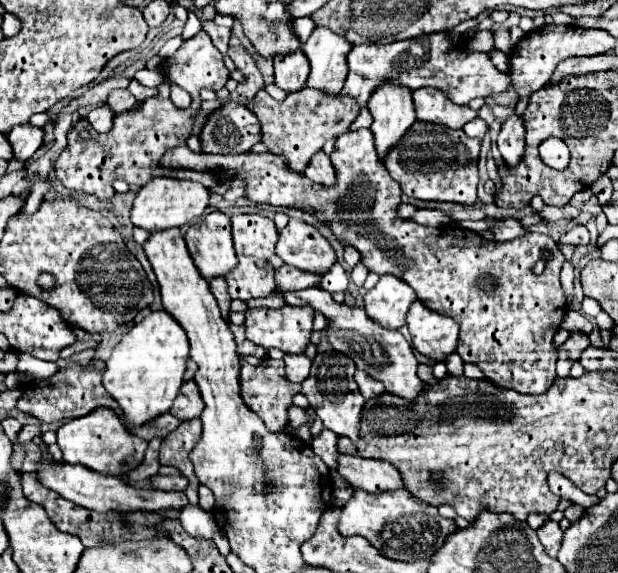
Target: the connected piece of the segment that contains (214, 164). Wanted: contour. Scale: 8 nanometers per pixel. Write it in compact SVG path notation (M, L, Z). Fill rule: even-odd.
M368 128L342 134L336 140L336 146L330 158L332 158L332 164L336 166L336 178L338 178L338 184L334 188L304 186L304 176L292 172L286 164L286 158L274 156L270 152L266 154L246 152L246 154L236 154L236 156L218 156L218 154L196 154L186 146L178 146L164 154L162 164L194 168L194 170L212 170L218 174L220 182L226 182L232 178L244 178L246 196L252 202L316 210L318 218L324 220L332 228L332 232L338 236L342 244L352 244L354 248L360 250L362 262L366 264L370 272L394 274L402 278L406 284L414 288L418 300L422 300L430 310L446 314L460 324L460 338L458 338L456 352L460 354L464 362L476 364L484 372L484 376L500 388L512 388L524 394L546 392L556 380L554 370L556 370L556 360L558 360L558 348L554 346L554 334L558 332L564 320L564 314L566 314L566 296L560 284L560 266L564 262L564 254L560 252L558 244L550 236L534 234L534 232L526 232L524 236L518 236L506 242L488 242L472 230L464 230L464 228L452 230L450 226L444 226L444 230L436 230L436 228L414 224L410 220L402 220L396 214L396 206L400 204L402 190L390 178L388 170L380 162L376 154L376 146L374 146L374 136ZM544 248L550 250L550 262L546 264L544 272L538 276L532 272L532 266L540 260L540 250ZM486 278L494 282L490 290L478 286L478 282Z

